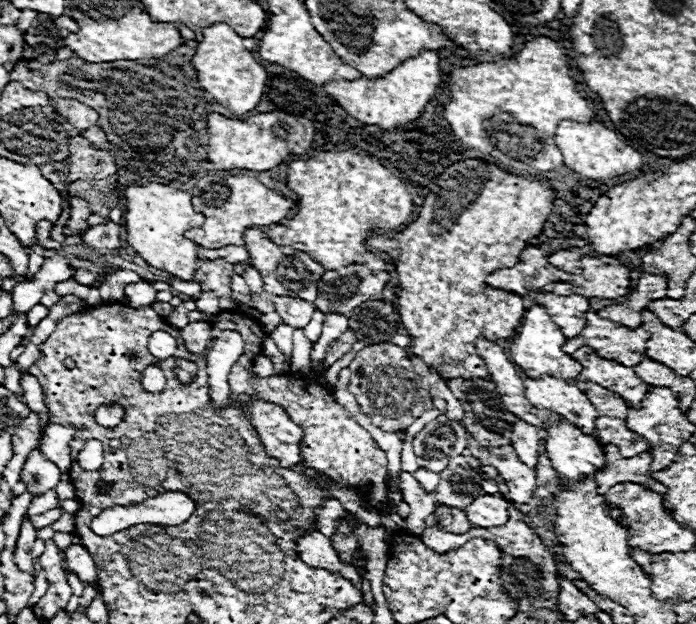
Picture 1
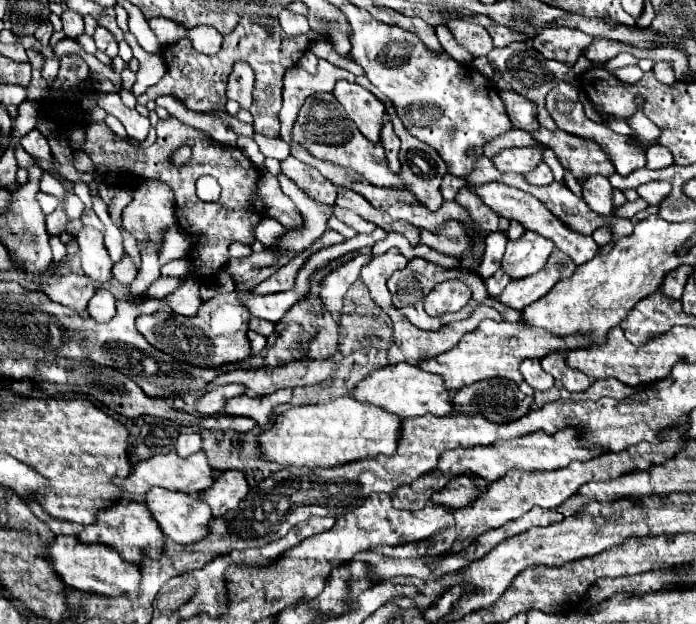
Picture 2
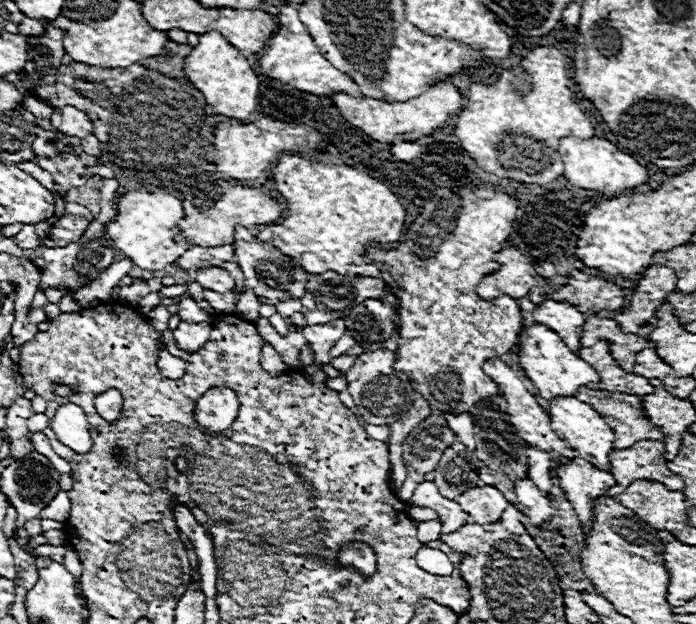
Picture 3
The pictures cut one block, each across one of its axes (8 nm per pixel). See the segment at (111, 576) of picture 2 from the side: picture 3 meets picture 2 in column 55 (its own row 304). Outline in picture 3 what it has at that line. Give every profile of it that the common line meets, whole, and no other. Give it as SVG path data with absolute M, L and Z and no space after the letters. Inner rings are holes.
M546 300L540 306L534 308L534 320L550 330L554 330L564 344L572 352L580 352L580 338L582 338L582 326L584 326L584 314L568 304L568 302L554 302Z

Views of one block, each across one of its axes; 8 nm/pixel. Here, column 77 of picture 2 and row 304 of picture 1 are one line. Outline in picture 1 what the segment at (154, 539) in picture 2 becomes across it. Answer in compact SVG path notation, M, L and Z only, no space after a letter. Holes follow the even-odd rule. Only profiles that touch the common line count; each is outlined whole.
M534 304L530 310L526 310L524 318L520 320L520 326L516 328L516 336L510 346L510 356L516 366L522 368L526 376L556 376L562 380L576 380L582 372L582 366L578 360L568 356L562 346L566 342L566 336L560 332L560 328L550 320L550 316Z

